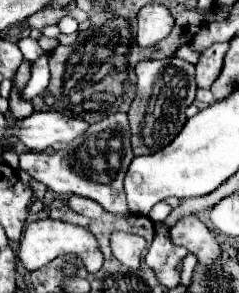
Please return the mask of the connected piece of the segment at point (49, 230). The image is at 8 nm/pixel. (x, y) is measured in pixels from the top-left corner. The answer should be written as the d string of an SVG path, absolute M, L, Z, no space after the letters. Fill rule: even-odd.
M50 217L40 219L40 221L32 221L32 223L26 225L22 241L20 241L20 251L18 251L18 257L20 257L22 265L26 267L26 271L36 271L36 269L44 267L46 263L50 263L52 259L56 259L60 255L76 255L76 257L80 257L82 263L84 263L84 269L88 273L96 273L104 263L104 255L102 255L102 251L98 247L96 237L84 227L64 223L64 221L56 221L56 219L50 219Z

